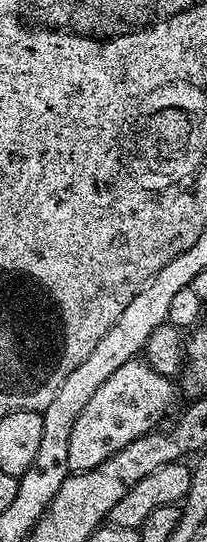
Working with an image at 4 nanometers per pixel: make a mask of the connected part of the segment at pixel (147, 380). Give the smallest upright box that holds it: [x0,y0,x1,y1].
[69,361,175,471]

